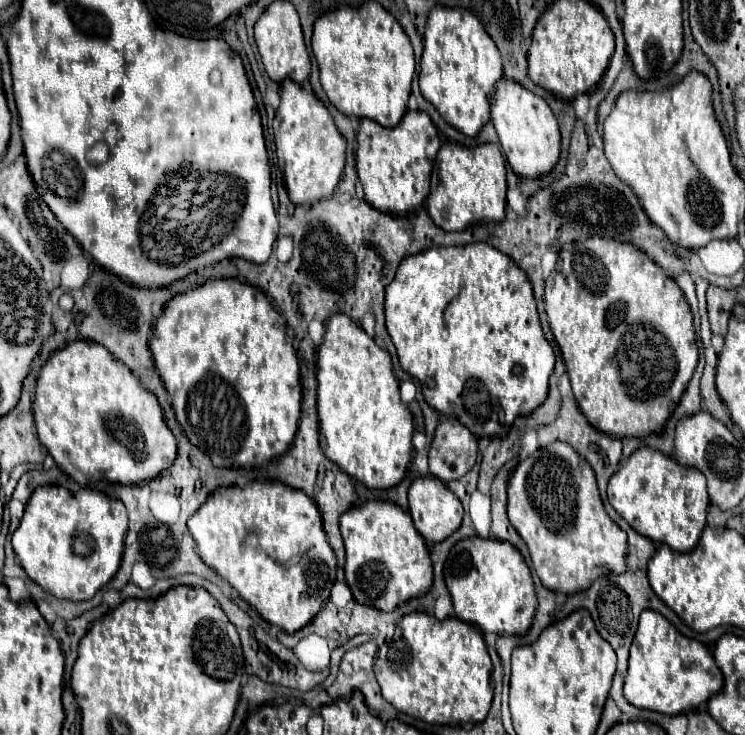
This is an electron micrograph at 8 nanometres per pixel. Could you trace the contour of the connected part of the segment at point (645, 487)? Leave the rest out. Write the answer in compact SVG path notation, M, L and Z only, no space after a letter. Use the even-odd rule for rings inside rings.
M650 446L638 448L620 464L618 472L610 478L608 500L634 530L656 542L670 544L676 552L690 552L694 544L698 544L710 506L702 472L682 466Z

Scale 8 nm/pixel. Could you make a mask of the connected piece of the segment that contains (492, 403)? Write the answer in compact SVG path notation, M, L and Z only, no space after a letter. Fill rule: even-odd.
M486 242L434 246L406 256L394 280L386 286L386 328L398 350L402 370L424 384L426 402L440 414L458 418L478 438L502 436L522 410L530 414L546 400L548 378L554 370L554 350L540 328L532 284L516 262L510 262L506 254Z

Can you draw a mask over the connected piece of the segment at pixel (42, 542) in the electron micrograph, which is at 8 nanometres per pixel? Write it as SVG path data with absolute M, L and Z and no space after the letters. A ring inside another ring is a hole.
M56 484L38 486L26 504L18 530L12 536L12 546L26 574L46 592L54 594L56 598L90 600L118 572L126 530L128 530L128 514L126 506L118 498L110 498L94 490L72 492Z

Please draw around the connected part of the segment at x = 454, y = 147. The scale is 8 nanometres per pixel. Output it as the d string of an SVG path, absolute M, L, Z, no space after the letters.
M448 142L438 150L436 156L438 170L434 170L432 190L428 194L428 214L432 220L446 230L464 230L474 220L502 220L506 214L506 166L502 160L502 152L496 144L478 144L478 146L462 146L456 142Z

